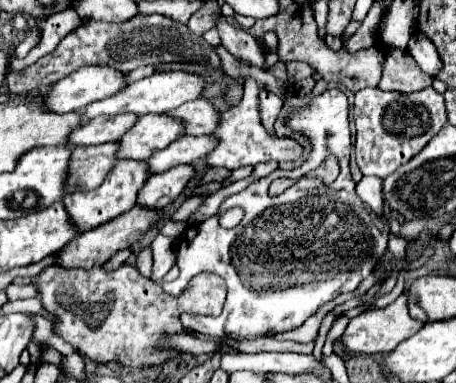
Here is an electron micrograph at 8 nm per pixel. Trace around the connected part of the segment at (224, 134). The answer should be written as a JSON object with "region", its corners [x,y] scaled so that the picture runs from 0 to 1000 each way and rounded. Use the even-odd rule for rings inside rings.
{"region":[[[544,204],[535,219],[535,251],[526,261],[522,277],[504,282],[491,292],[491,319],[482,319],[482,339],[469,339],[469,355],[482,360],[482,376],[474,381],[474,392],[465,392],[465,402],[456,402],[452,423],[461,433],[491,433],[500,444],[518,444],[526,433],[561,433],[570,423],[632,423],[632,418],[649,418],[662,407],[662,376],[636,355],[610,355],[610,350],[592,350],[570,308],[570,245],[575,225],[557,209]]]}

